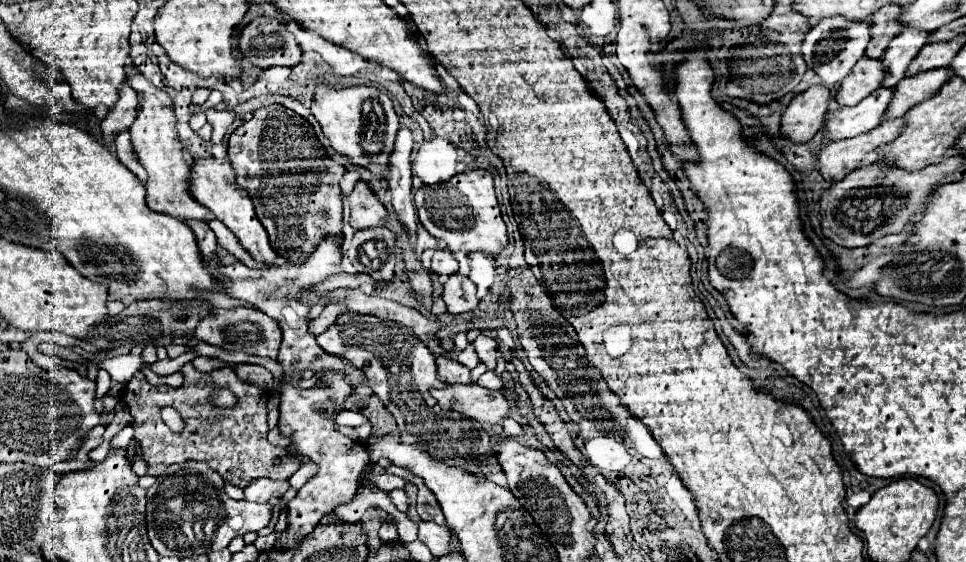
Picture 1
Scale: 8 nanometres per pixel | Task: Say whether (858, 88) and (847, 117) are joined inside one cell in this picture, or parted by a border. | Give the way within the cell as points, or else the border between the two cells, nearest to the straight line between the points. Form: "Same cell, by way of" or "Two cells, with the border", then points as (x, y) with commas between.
Two cells, with the border (841, 106), (851, 107), (860, 104), (861, 100), (864, 100), (867, 96), (869, 96), (869, 94), (876, 92), (881, 87)

